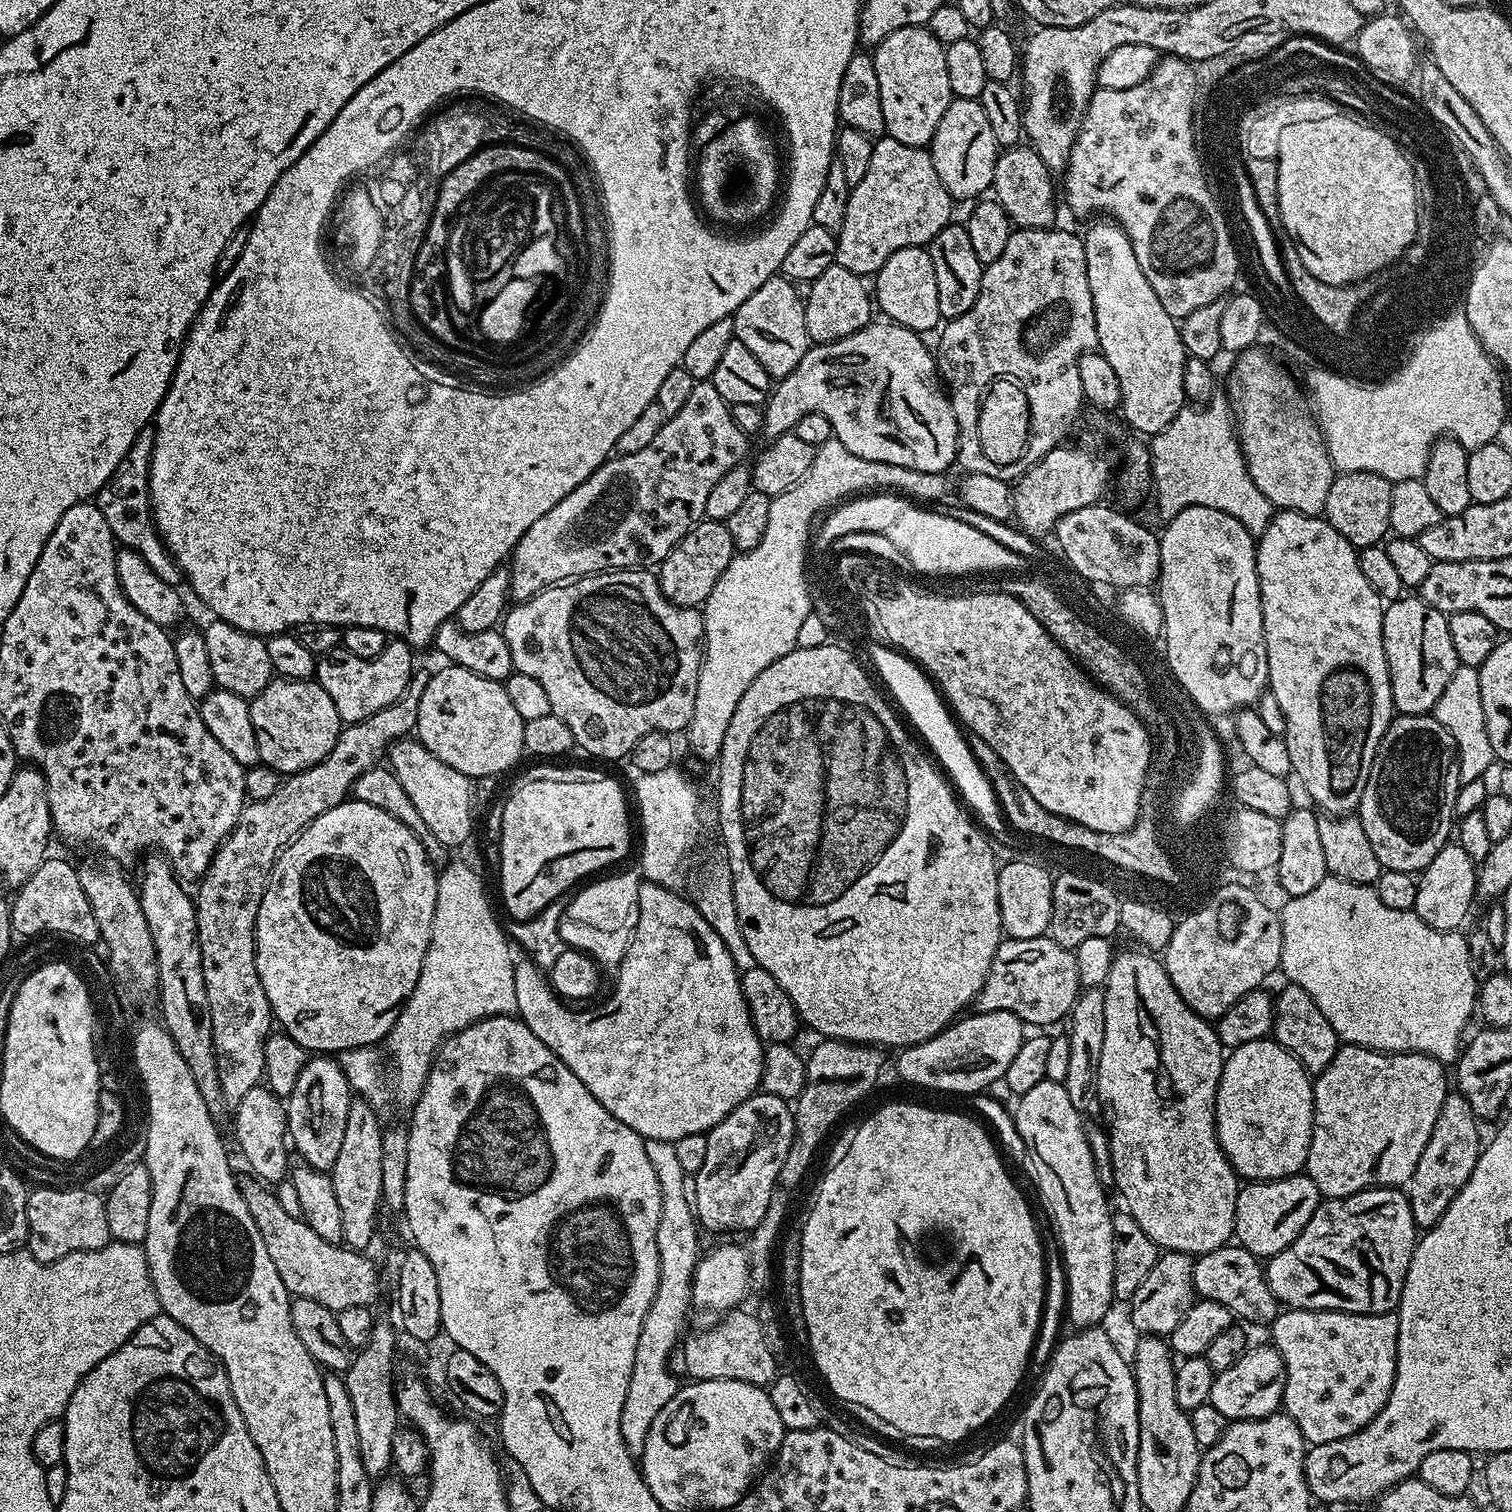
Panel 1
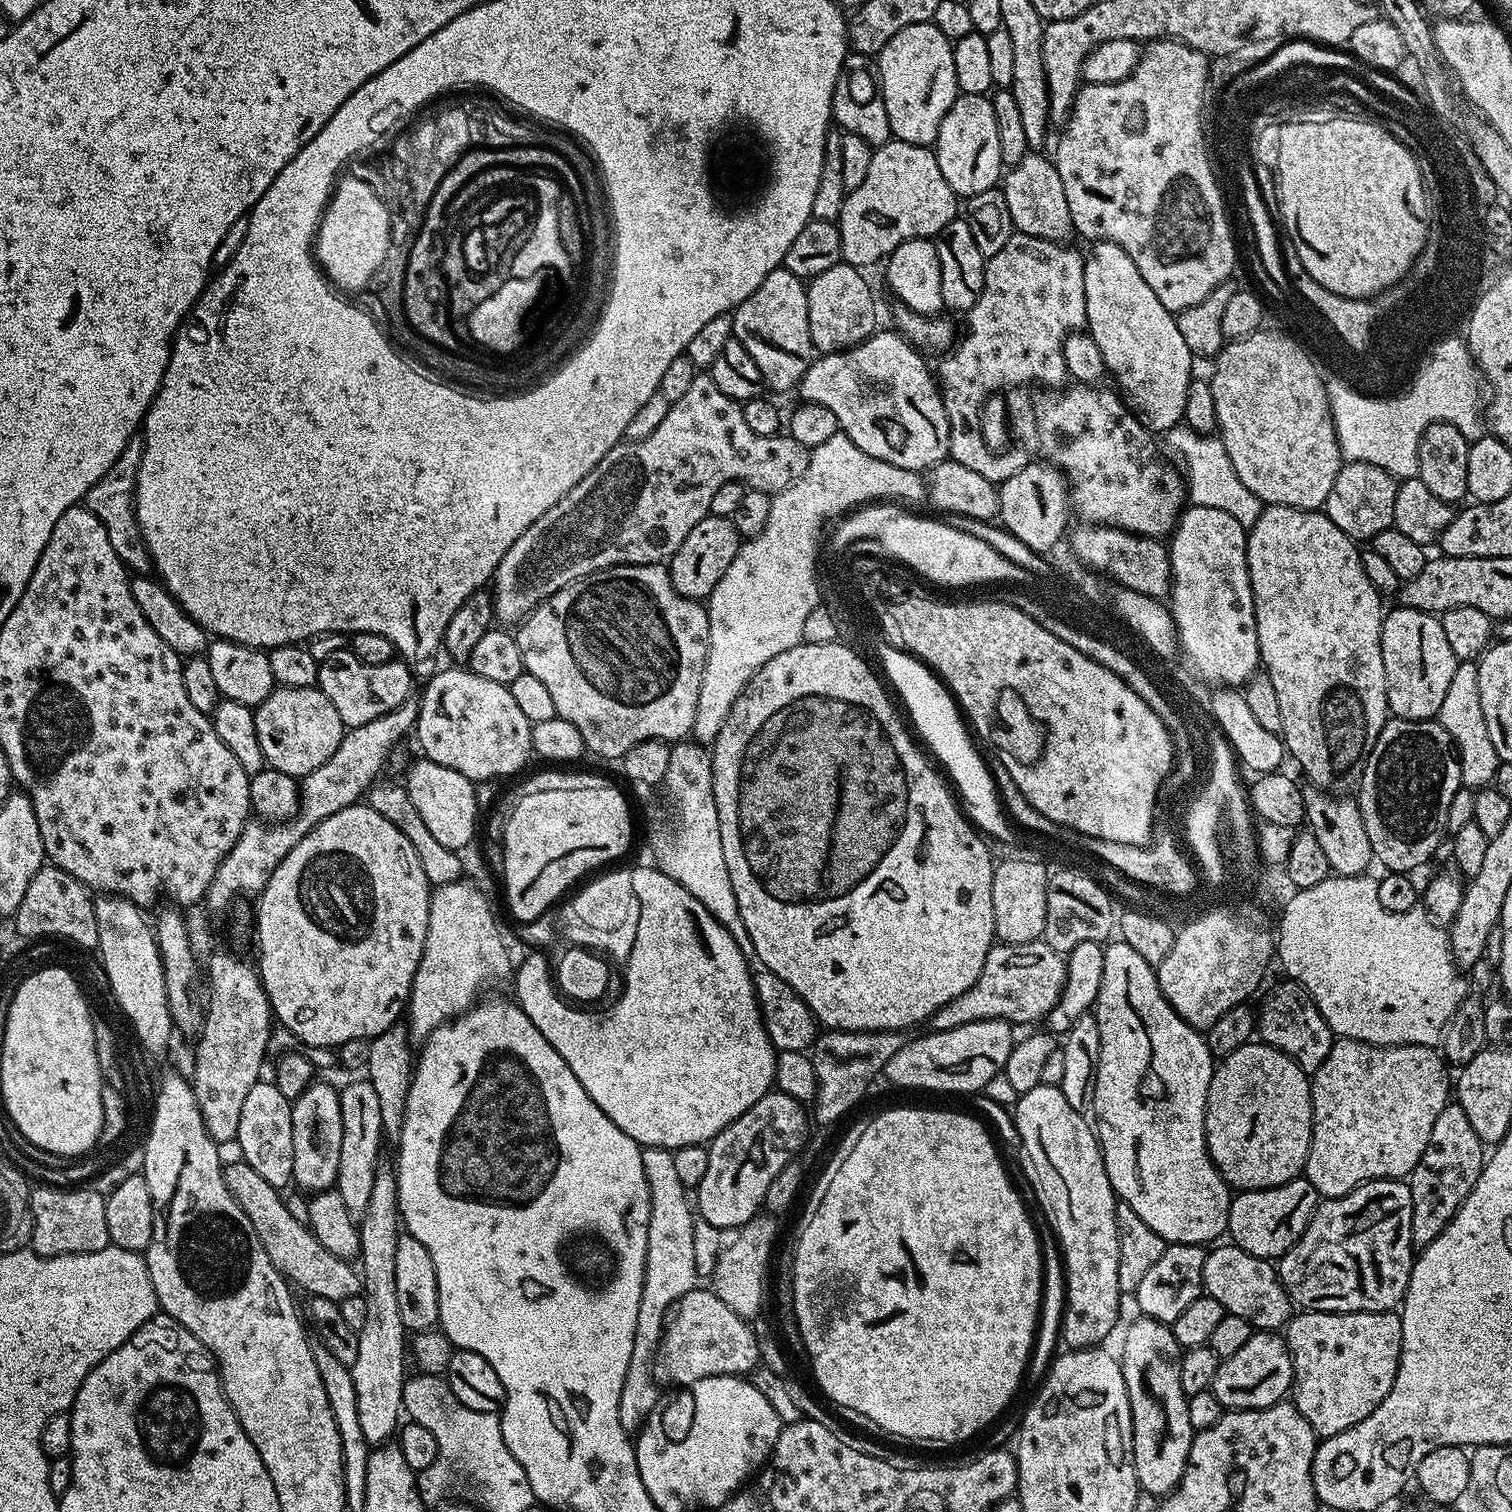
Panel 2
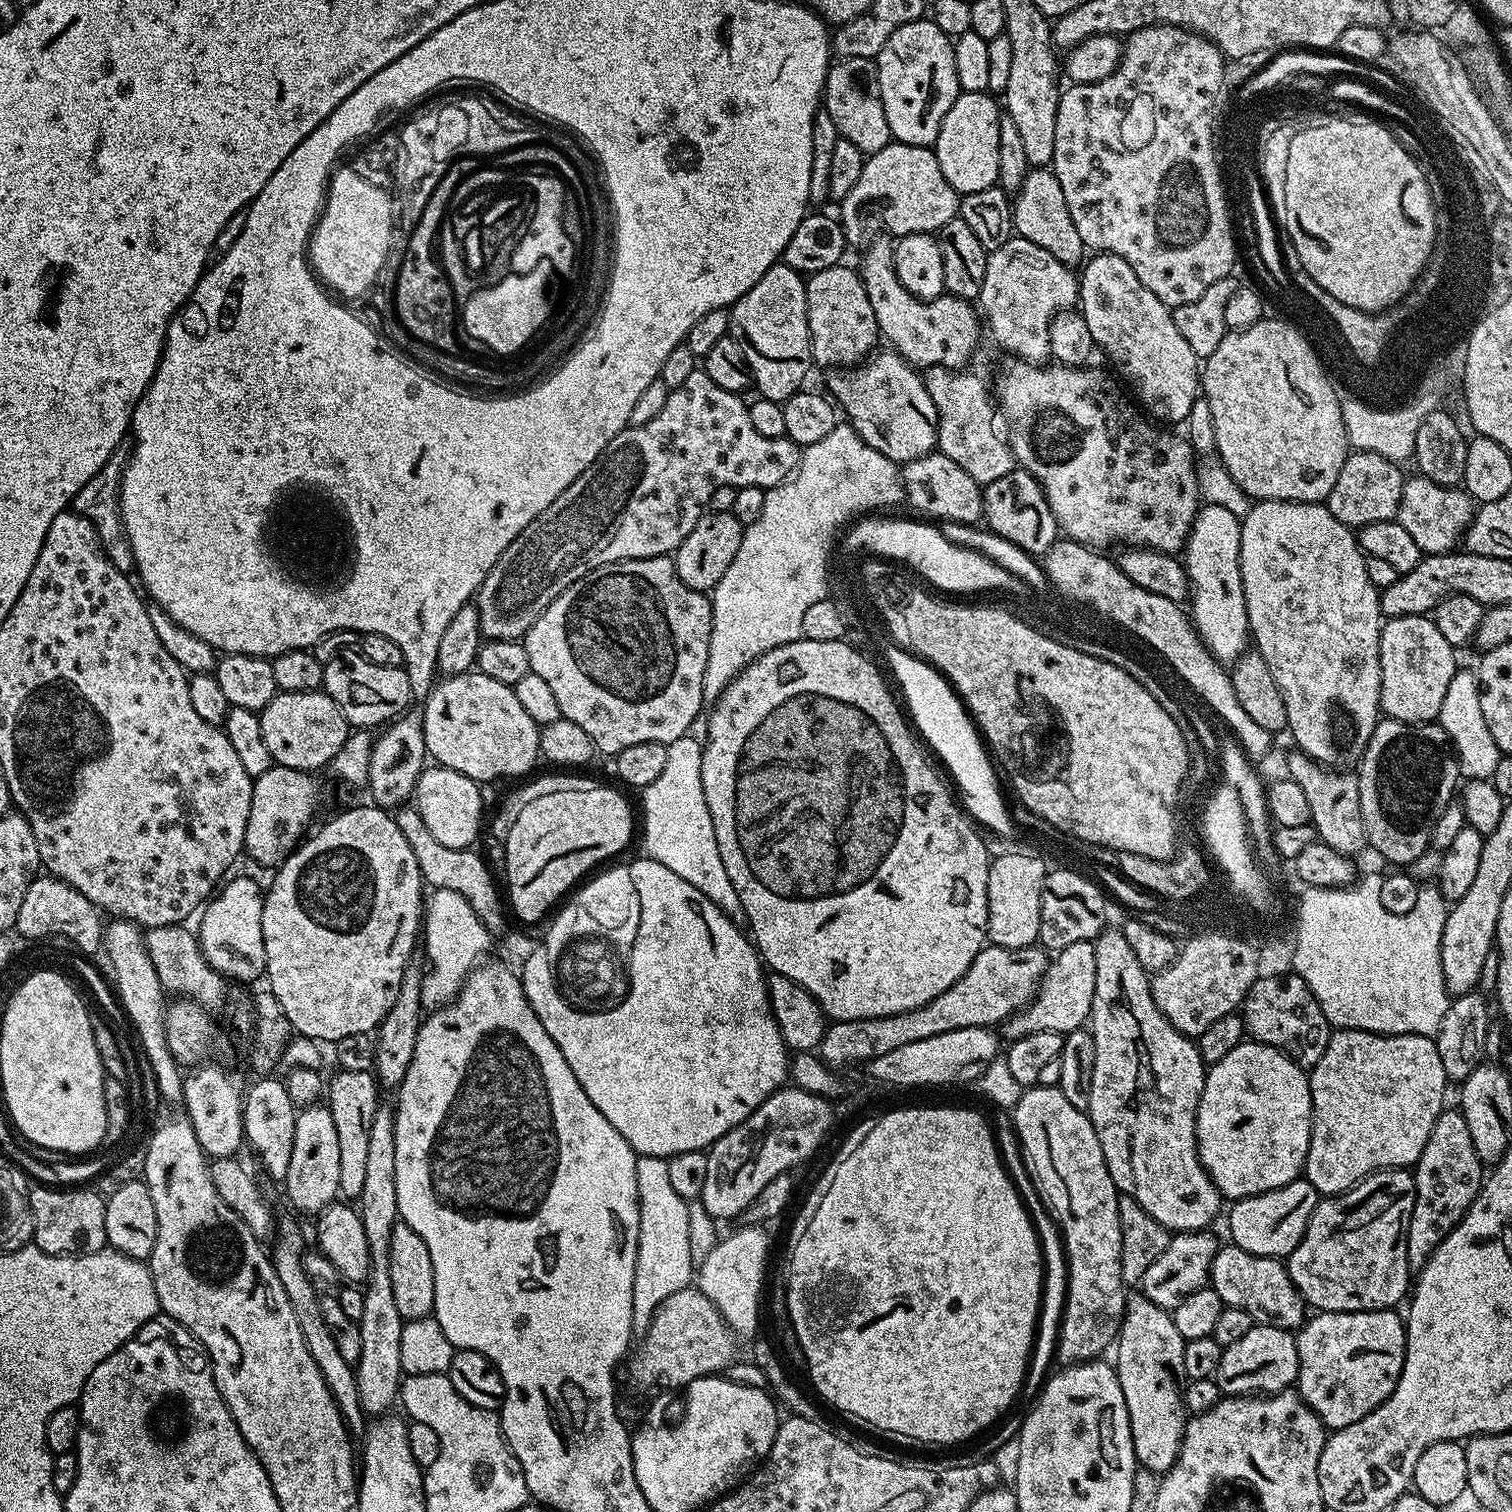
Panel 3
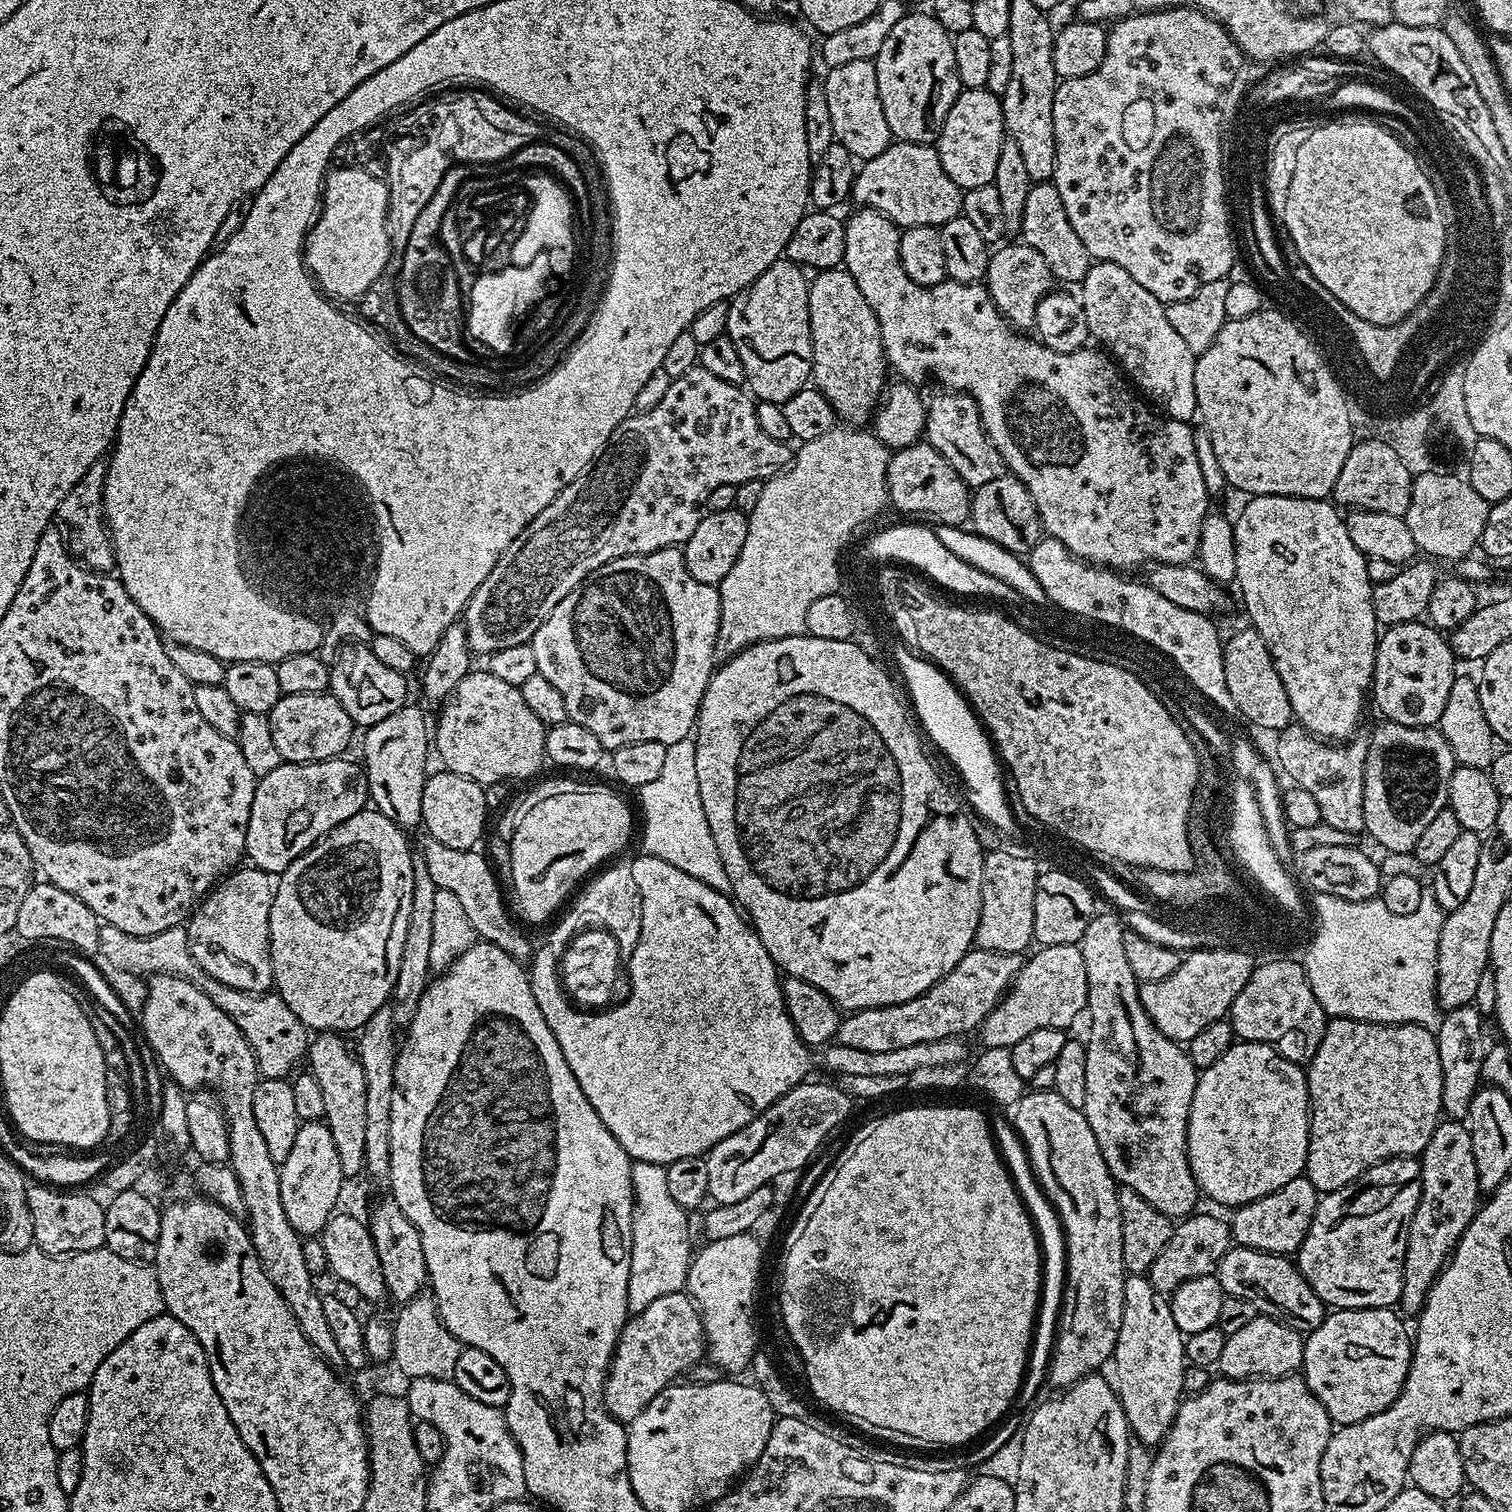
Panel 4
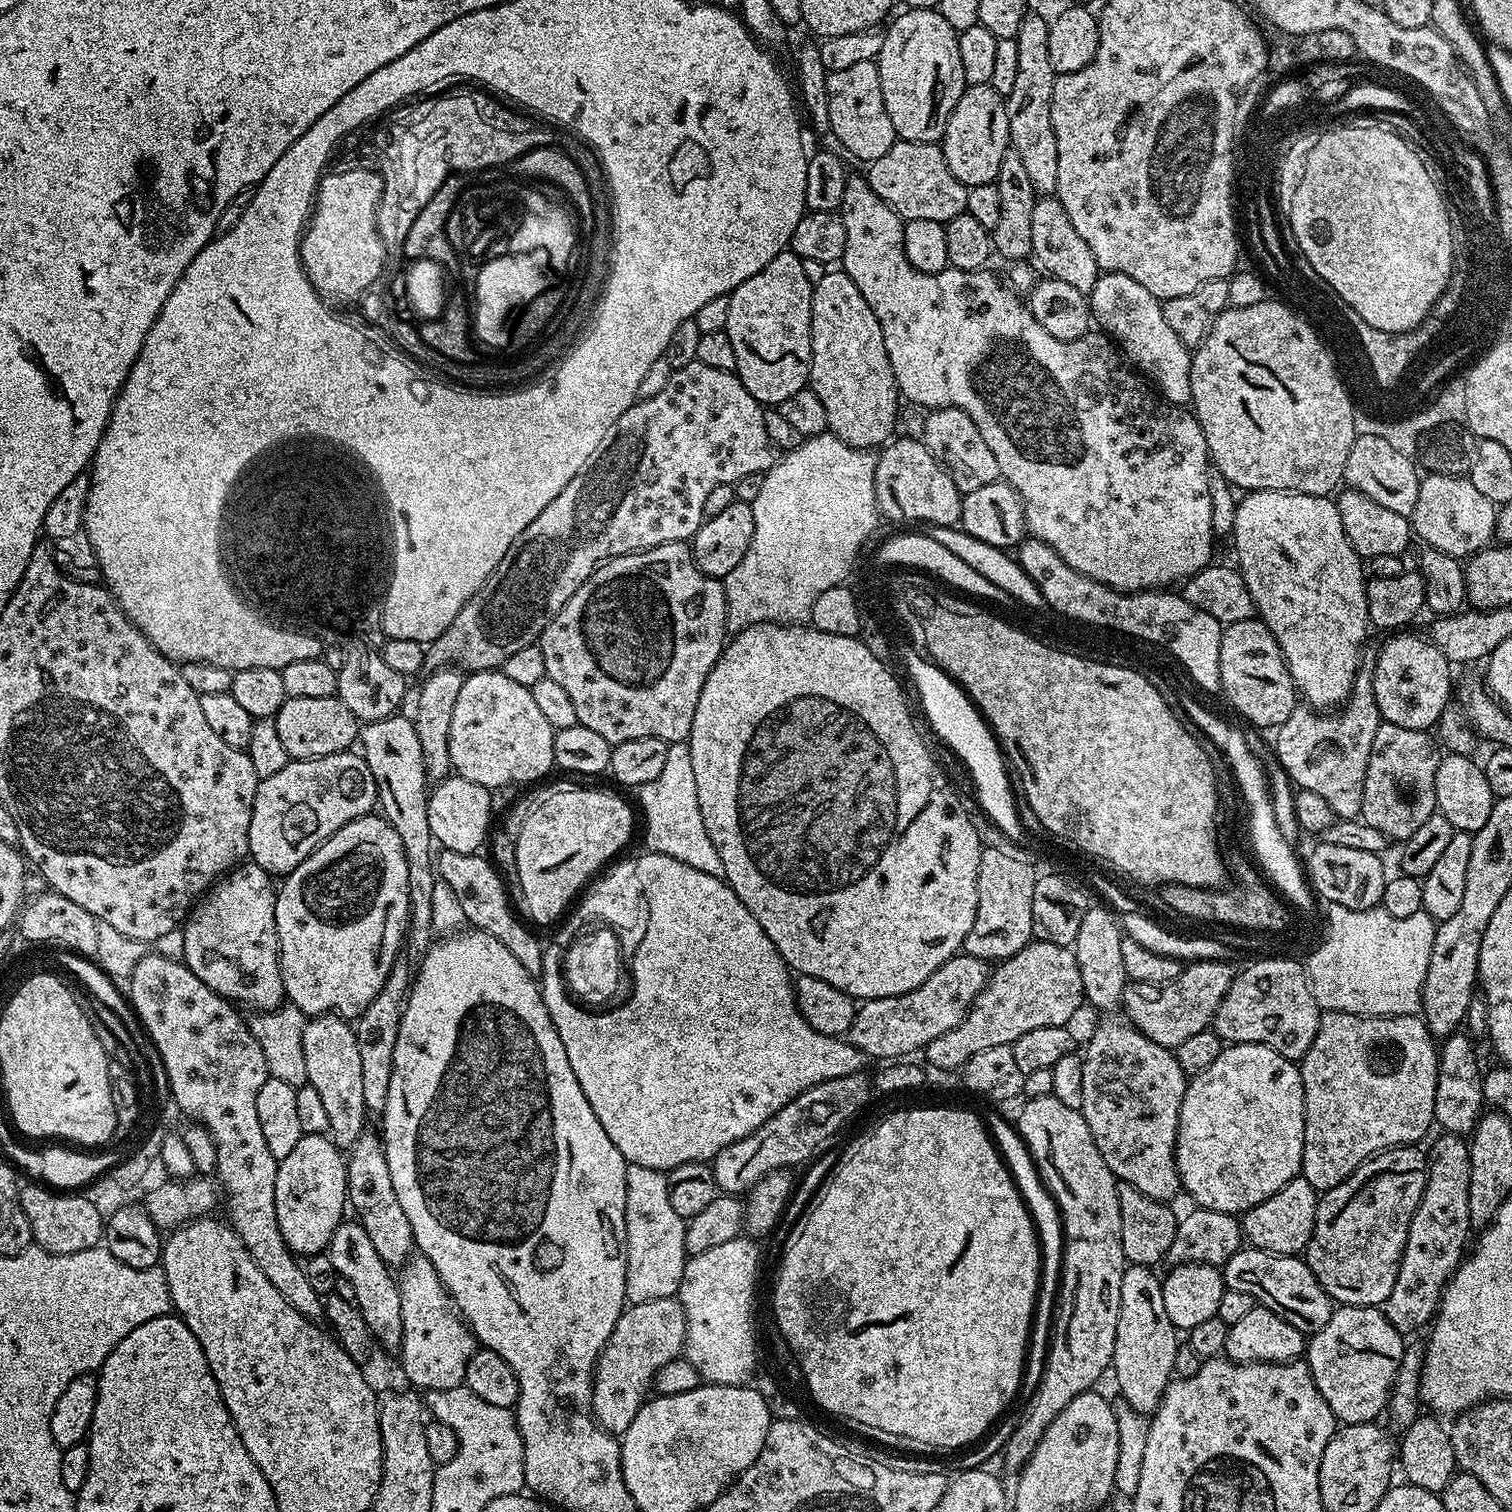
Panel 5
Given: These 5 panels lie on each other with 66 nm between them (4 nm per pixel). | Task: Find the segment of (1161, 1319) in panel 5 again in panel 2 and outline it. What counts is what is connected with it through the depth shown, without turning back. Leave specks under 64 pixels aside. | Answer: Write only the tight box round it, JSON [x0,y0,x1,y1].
[1118,1315,1194,1498]

